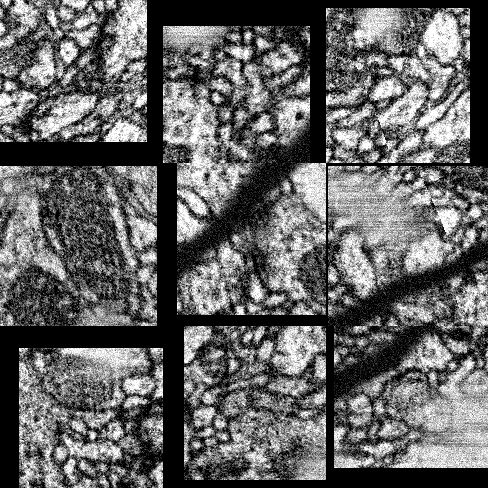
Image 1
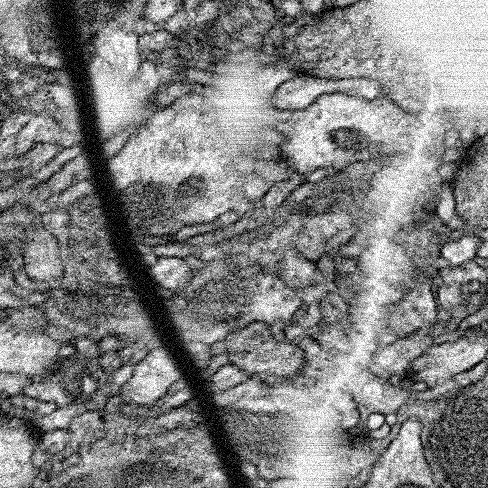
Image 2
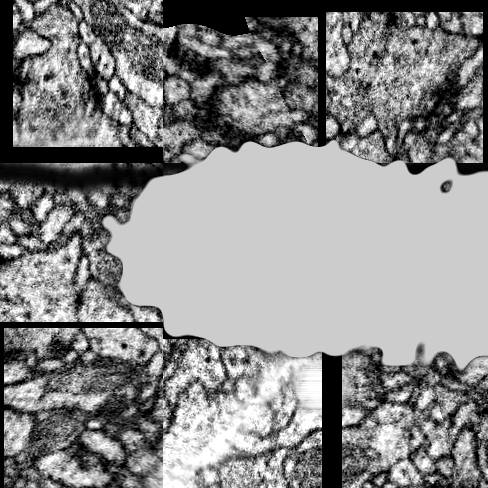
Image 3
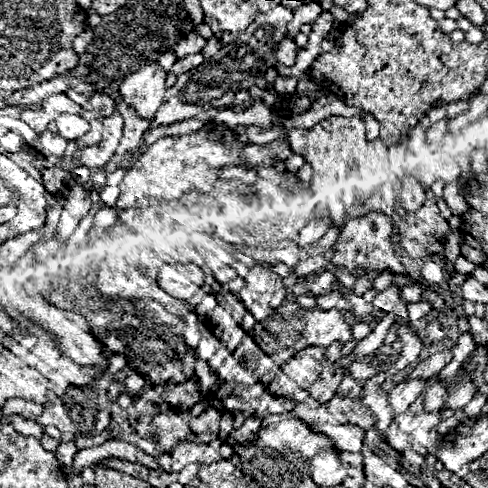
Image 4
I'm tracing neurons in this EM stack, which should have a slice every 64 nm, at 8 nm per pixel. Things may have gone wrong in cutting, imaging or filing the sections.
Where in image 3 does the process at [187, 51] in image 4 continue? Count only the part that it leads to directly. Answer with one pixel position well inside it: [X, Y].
[175, 90]

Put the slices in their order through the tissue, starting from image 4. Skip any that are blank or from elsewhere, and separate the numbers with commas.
4, 1, 2, 3

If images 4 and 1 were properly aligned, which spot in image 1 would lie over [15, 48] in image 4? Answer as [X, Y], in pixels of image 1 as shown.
[344, 59]

